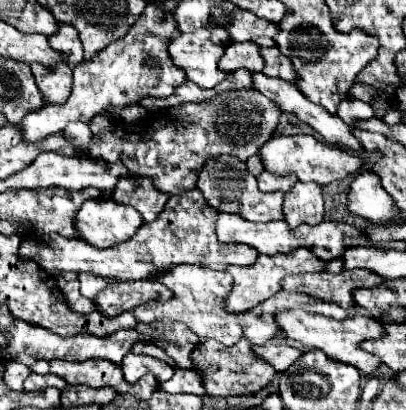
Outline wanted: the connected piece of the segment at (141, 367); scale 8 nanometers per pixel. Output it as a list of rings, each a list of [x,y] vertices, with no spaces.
[[[128,352],[128,354],[124,356],[124,360],[122,360],[120,368],[122,368],[122,372],[124,372],[126,382],[136,382],[136,380],[140,380],[146,372],[156,374],[160,382],[170,380],[170,378],[172,378],[172,374],[174,374],[174,368],[172,368],[172,366],[168,366],[166,362],[156,360],[156,358],[152,358],[152,356],[132,354],[132,352]]]

